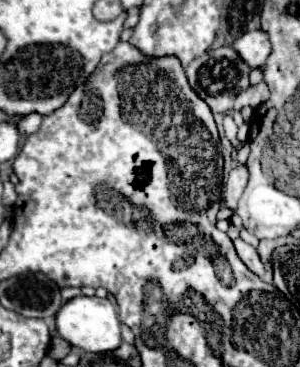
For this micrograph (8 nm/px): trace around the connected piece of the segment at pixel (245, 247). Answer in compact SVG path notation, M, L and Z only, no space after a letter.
M235 239L235 249L237 249L239 259L249 267L249 271L253 271L255 275L261 277L263 275L263 263L261 263L261 259L257 255L257 249L253 245L245 243L243 239Z

